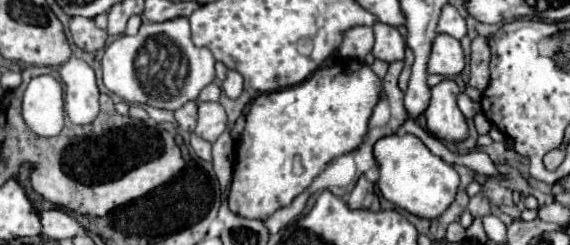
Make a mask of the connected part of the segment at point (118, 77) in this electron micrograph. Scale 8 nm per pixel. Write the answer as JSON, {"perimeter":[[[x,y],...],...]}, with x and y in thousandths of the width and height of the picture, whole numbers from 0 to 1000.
{"perimeter":[[[311,69],[304,86],[289,86],[289,94],[251,94],[244,110],[244,135],[226,151],[226,143],[212,143],[205,151],[195,184],[188,184],[181,241],[181,339],[184,355],[209,388],[216,412],[223,420],[258,420],[268,437],[282,437],[282,445],[314,445],[321,437],[328,412],[346,404],[349,371],[377,331],[377,241],[370,224],[367,200],[349,200],[339,184],[335,167],[335,118],[332,118],[332,86],[325,69]]]}

